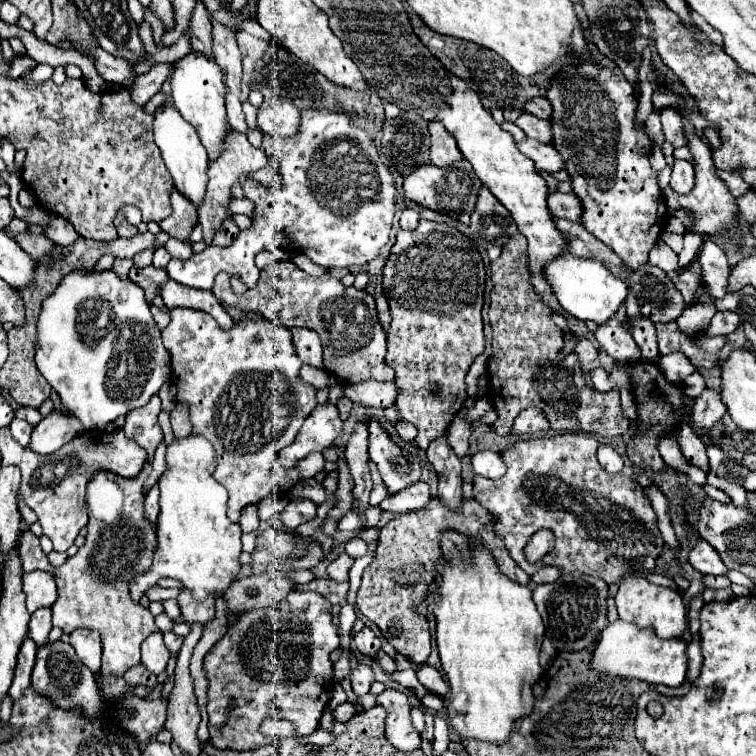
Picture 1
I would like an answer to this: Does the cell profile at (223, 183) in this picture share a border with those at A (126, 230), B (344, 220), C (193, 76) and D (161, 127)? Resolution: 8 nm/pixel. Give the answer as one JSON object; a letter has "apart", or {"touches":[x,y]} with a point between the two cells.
{"A":"apart","B":{"touches":[264,152]},"C":{"touches":[225,148]},"D":{"touches":[206,185]}}

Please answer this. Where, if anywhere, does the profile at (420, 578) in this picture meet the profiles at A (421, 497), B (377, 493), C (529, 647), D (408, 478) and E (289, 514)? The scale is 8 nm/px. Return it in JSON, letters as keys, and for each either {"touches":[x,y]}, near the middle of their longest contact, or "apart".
{"A":{"touches":[418,510]},"B":"apart","C":{"touches":[498,566]},"D":"apart","E":"apart"}

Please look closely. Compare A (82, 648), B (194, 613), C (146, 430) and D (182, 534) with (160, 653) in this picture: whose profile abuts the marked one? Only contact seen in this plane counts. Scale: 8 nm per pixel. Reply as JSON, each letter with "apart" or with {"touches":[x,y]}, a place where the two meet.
{"A":"apart","B":"apart","C":{"touches":[142,642]},"D":"apart"}

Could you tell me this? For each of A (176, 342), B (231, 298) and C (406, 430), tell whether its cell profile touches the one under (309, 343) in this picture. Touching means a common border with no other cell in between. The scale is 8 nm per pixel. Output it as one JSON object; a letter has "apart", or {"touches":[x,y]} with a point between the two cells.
{"A":{"touches":[294,348]},"B":{"touches":[319,338]},"C":"apart"}

